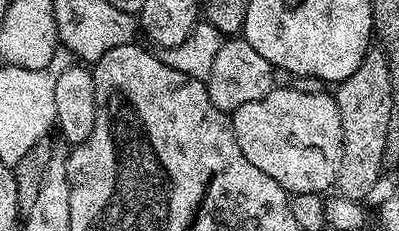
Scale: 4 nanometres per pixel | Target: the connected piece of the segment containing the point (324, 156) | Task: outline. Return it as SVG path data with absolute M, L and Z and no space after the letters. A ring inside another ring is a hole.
M273 89L262 100L250 100L242 108L231 111L232 131L242 148L242 156L262 168L270 180L278 180L289 195L320 194L334 185L340 163L340 113L331 93L298 92Z

